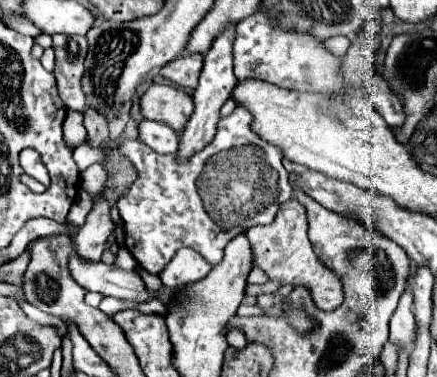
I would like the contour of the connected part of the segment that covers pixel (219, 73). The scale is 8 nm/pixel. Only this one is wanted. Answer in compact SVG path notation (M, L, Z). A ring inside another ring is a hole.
M231 25L225 33L221 33L221 37L213 43L209 53L205 55L199 87L193 93L195 111L193 111L193 117L189 119L189 127L185 127L185 133L181 133L181 139L179 139L179 151L177 151L179 161L187 161L193 153L199 153L201 149L205 149L205 145L213 141L217 133L217 121L221 119L219 109L231 97L237 85L237 77L233 75L233 29L235 25Z

